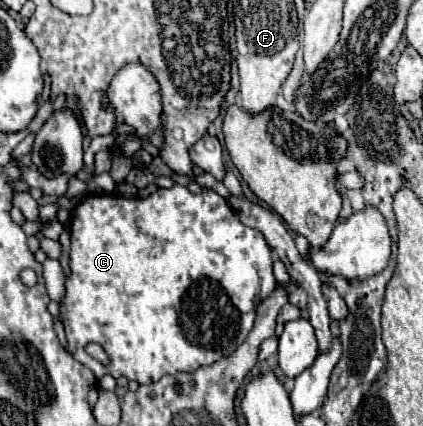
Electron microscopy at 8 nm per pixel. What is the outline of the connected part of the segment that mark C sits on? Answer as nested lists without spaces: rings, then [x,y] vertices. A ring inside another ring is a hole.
[[[173,184],[171,188],[159,188],[147,198],[91,194],[75,206],[71,224],[71,276],[67,278],[61,318],[69,352],[83,366],[89,366],[97,378],[103,374],[119,378],[121,374],[139,384],[149,384],[151,380],[157,382],[163,374],[193,372],[199,366],[209,366],[229,356],[253,328],[257,292],[259,298],[267,298],[277,284],[271,248],[259,236],[259,230],[245,226],[229,210],[225,198],[211,188],[193,194],[185,186]],[[87,342],[103,346],[109,364],[101,364],[85,354]]]

